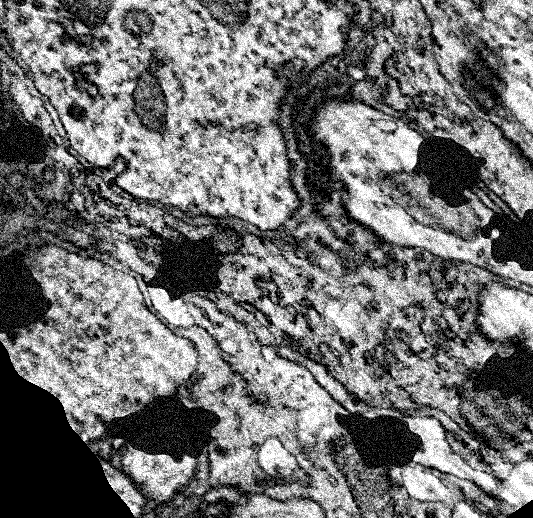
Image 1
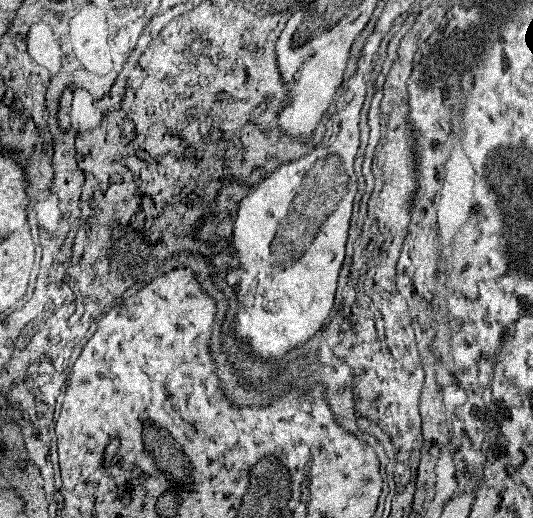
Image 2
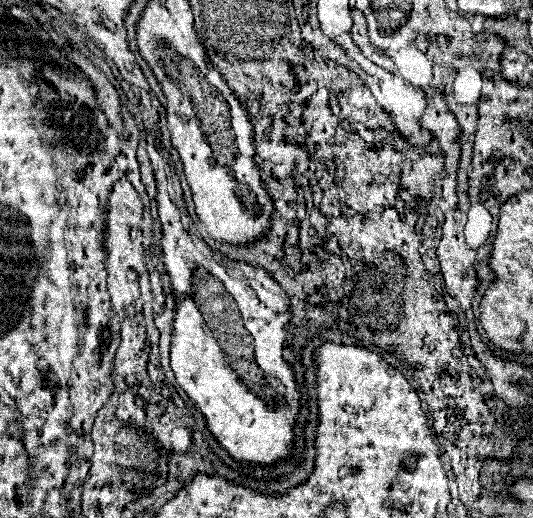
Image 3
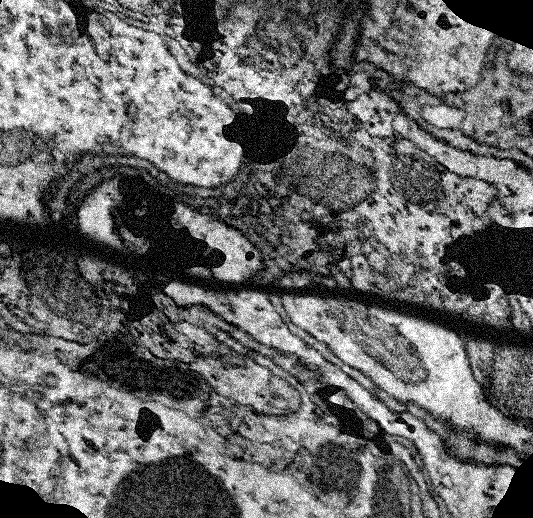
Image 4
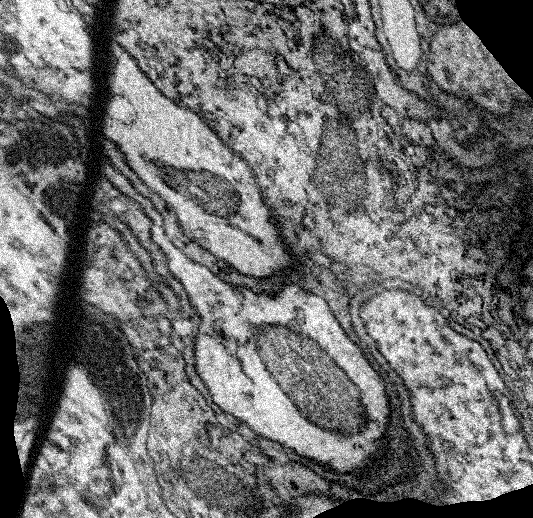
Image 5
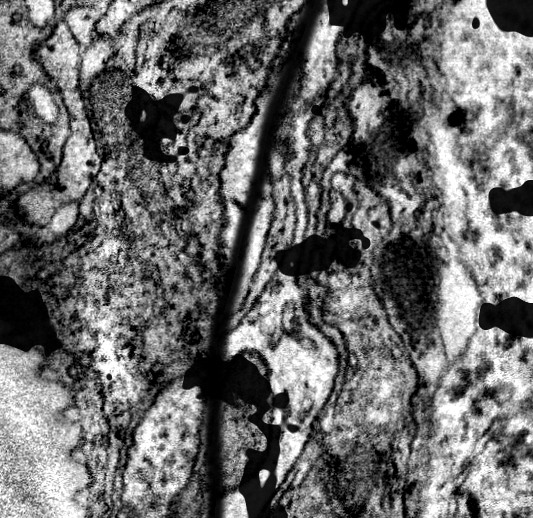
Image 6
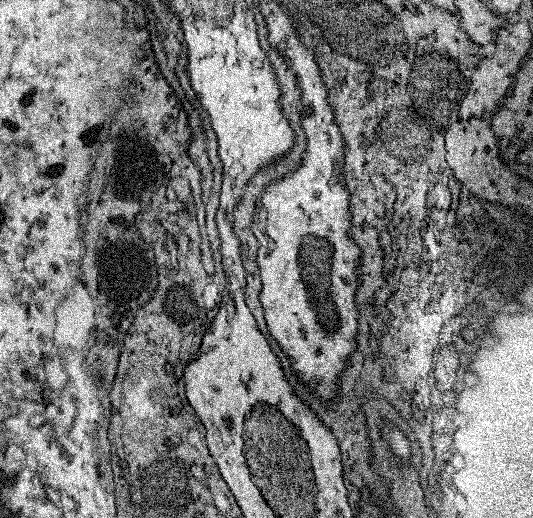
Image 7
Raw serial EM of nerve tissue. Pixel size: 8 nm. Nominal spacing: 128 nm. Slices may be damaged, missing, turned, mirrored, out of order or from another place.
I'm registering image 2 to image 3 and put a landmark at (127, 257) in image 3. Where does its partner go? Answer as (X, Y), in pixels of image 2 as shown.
(380, 199)

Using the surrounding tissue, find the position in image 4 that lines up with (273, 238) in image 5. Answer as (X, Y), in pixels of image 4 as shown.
(280, 250)

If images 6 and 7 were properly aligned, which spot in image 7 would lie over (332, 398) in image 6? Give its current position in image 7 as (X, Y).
(179, 401)

